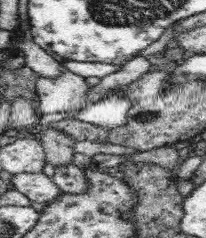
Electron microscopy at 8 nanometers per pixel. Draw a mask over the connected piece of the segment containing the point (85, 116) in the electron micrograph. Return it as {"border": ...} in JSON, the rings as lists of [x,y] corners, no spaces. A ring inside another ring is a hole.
{"border":[[[110,92],[108,99],[100,100],[100,103],[94,102],[94,105],[86,109],[75,110],[71,117],[108,131],[126,125],[126,113],[130,107],[130,101],[124,96],[116,97]]]}

